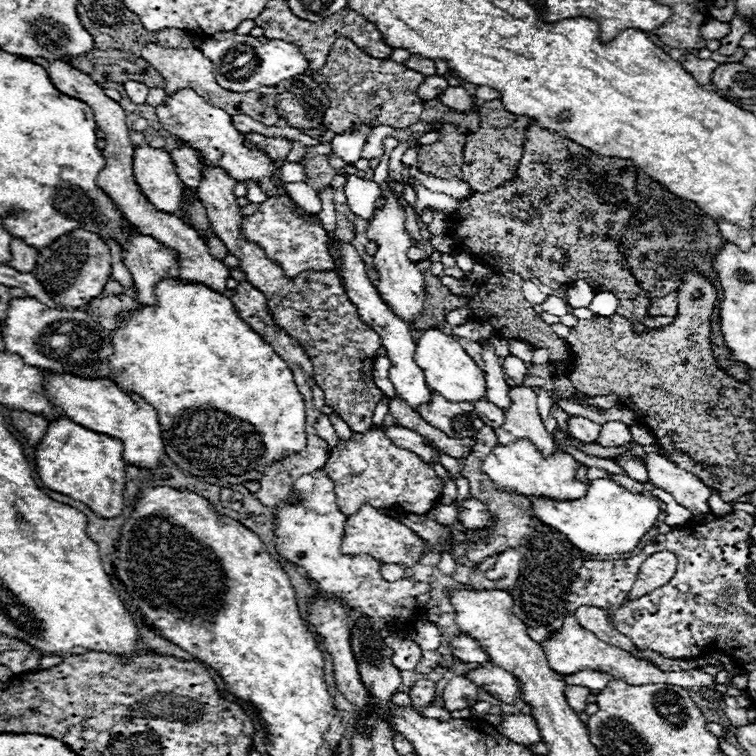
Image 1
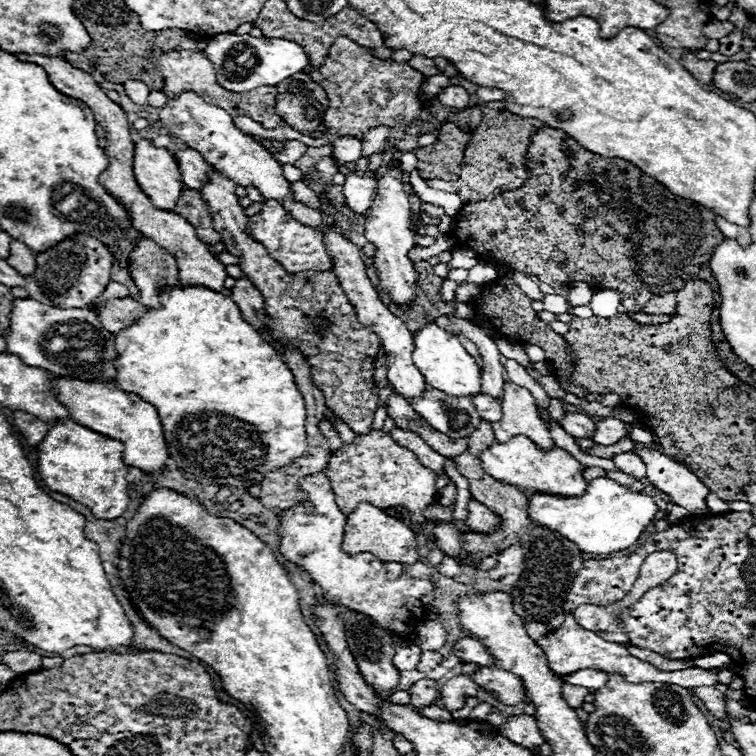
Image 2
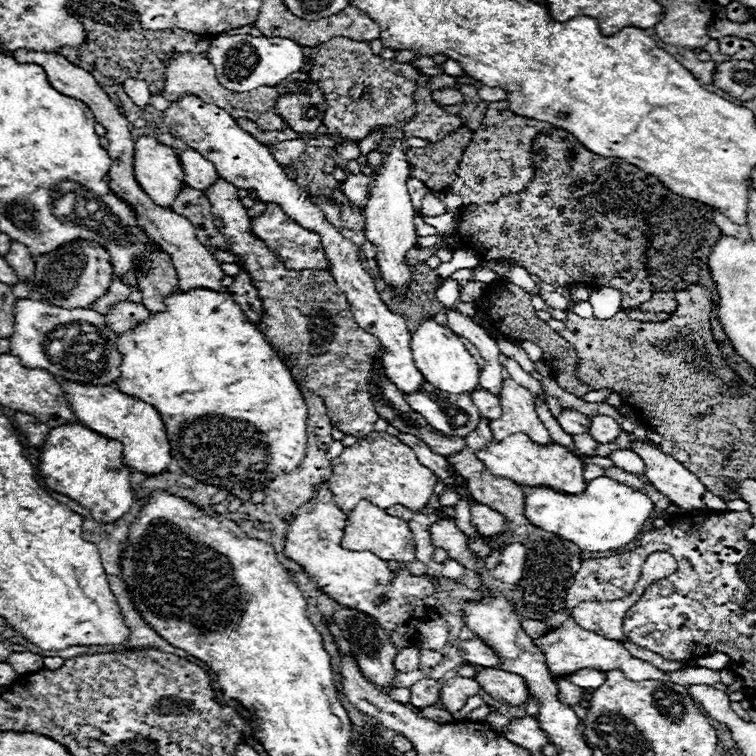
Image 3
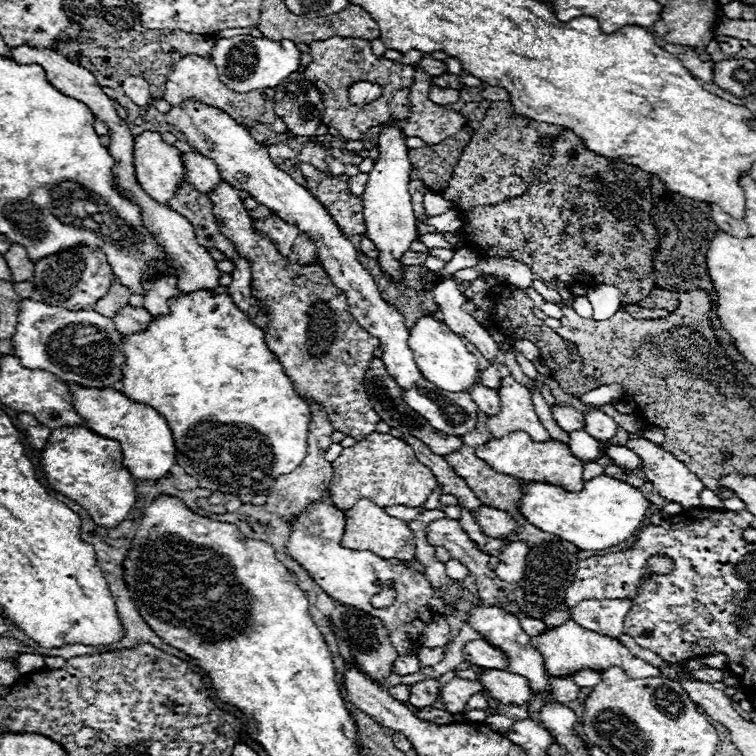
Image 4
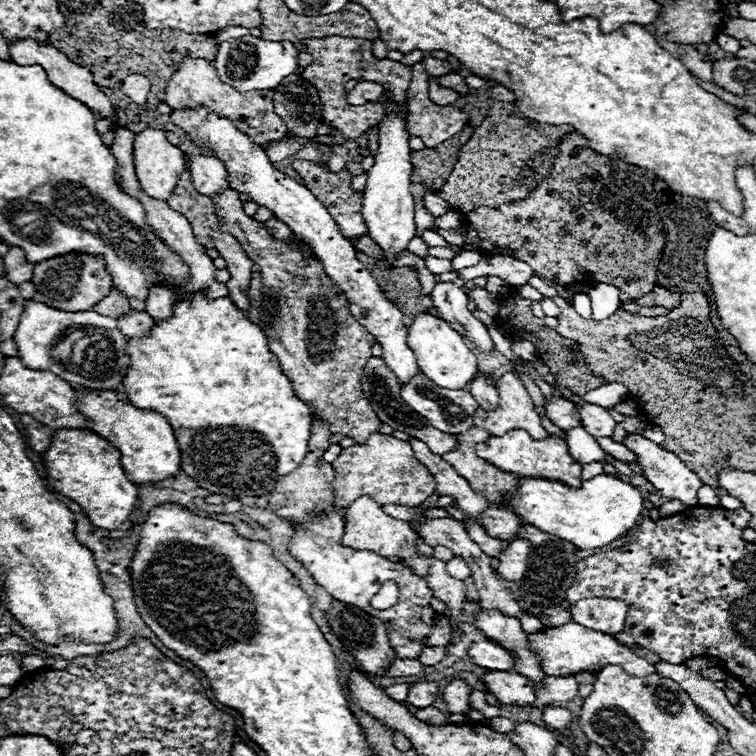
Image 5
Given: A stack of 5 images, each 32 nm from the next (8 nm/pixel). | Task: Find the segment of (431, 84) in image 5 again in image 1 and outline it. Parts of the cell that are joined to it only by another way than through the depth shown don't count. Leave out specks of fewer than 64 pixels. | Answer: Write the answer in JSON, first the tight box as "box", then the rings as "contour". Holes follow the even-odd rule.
{"box":[438,86,474,112],"contour":[[[450,86],[450,88],[446,88],[446,90],[438,96],[438,100],[440,100],[444,106],[448,106],[448,108],[452,108],[452,110],[458,110],[458,112],[468,112],[468,110],[474,108],[470,94],[468,94],[462,86]]]}

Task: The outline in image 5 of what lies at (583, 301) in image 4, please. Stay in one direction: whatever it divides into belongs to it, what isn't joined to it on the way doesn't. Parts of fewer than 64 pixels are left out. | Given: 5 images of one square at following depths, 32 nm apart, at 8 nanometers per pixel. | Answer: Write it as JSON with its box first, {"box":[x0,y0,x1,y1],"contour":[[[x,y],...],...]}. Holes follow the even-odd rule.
{"box":[572,294,592,318],"contour":[[[574,294],[572,296],[572,306],[576,308],[578,314],[582,314],[584,318],[592,316],[592,308],[590,308],[590,298],[588,294]]]}

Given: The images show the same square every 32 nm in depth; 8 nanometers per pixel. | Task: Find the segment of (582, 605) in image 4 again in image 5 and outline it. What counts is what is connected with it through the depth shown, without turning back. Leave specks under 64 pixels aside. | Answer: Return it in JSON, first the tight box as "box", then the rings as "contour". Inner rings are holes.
{"box":[570,598,628,636],"contour":[[[582,598],[570,606],[574,622],[614,636],[622,632],[628,604],[614,598]]]}

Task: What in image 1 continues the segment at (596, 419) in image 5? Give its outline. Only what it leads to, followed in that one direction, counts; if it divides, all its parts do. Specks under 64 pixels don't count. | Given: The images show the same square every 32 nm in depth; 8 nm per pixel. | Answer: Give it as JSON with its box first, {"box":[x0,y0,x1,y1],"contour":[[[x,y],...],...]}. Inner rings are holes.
{"box":[598,420,632,446],"contour":[[[612,420],[612,422],[606,422],[600,426],[600,436],[598,436],[598,444],[600,446],[618,446],[618,444],[624,444],[624,442],[632,442],[632,436],[630,436],[630,430],[624,422],[618,422],[618,420]]]}

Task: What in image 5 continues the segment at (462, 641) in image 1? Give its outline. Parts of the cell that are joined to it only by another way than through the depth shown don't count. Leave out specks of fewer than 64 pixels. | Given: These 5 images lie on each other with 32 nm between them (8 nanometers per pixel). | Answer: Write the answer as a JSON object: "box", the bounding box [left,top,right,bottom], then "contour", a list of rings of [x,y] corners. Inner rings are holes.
{"box":[468,640,514,672],"contour":[[[484,640],[476,642],[468,648],[468,656],[472,658],[474,664],[486,668],[486,670],[500,670],[500,672],[510,672],[514,668],[514,656],[506,648]]]}

